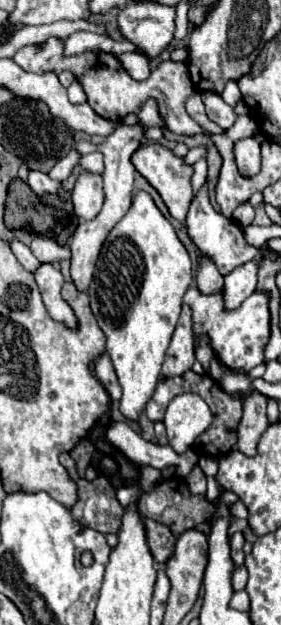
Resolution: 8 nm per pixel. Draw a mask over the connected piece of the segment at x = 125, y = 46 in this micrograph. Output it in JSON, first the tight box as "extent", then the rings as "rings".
{"extent":[63,32,135,56],"rings":[[[73,32],[65,42],[63,42],[63,56],[75,56],[83,52],[107,52],[113,56],[119,56],[123,52],[133,52],[135,46],[131,42],[115,42],[109,36],[95,34],[95,32]]]}

